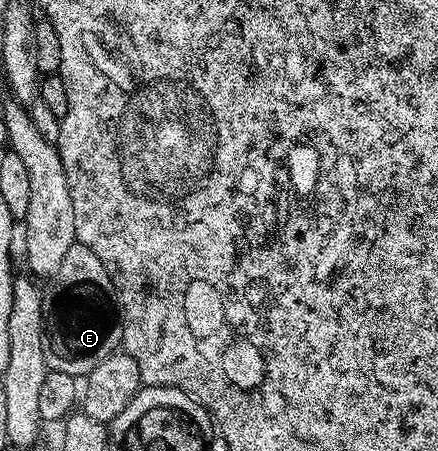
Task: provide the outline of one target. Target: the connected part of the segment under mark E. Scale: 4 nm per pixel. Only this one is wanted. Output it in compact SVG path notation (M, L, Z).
M75 242L68 250L68 254L64 254L64 262L56 266L56 270L48 277L45 284L41 289L44 362L49 371L84 378L92 370L96 370L96 366L100 366L104 358L119 351L122 342L122 321L116 311L115 301L108 291L110 284L108 270L104 262L100 262L100 258L96 258L96 254L88 250L88 246Z

